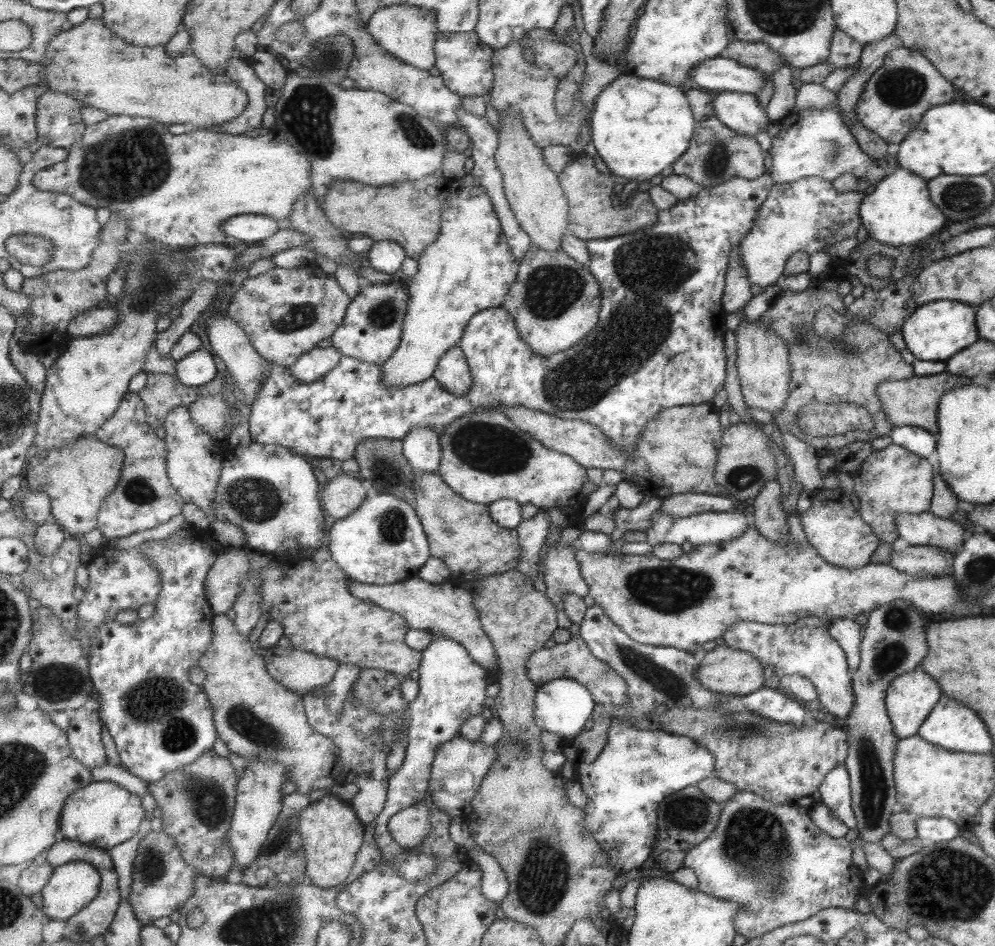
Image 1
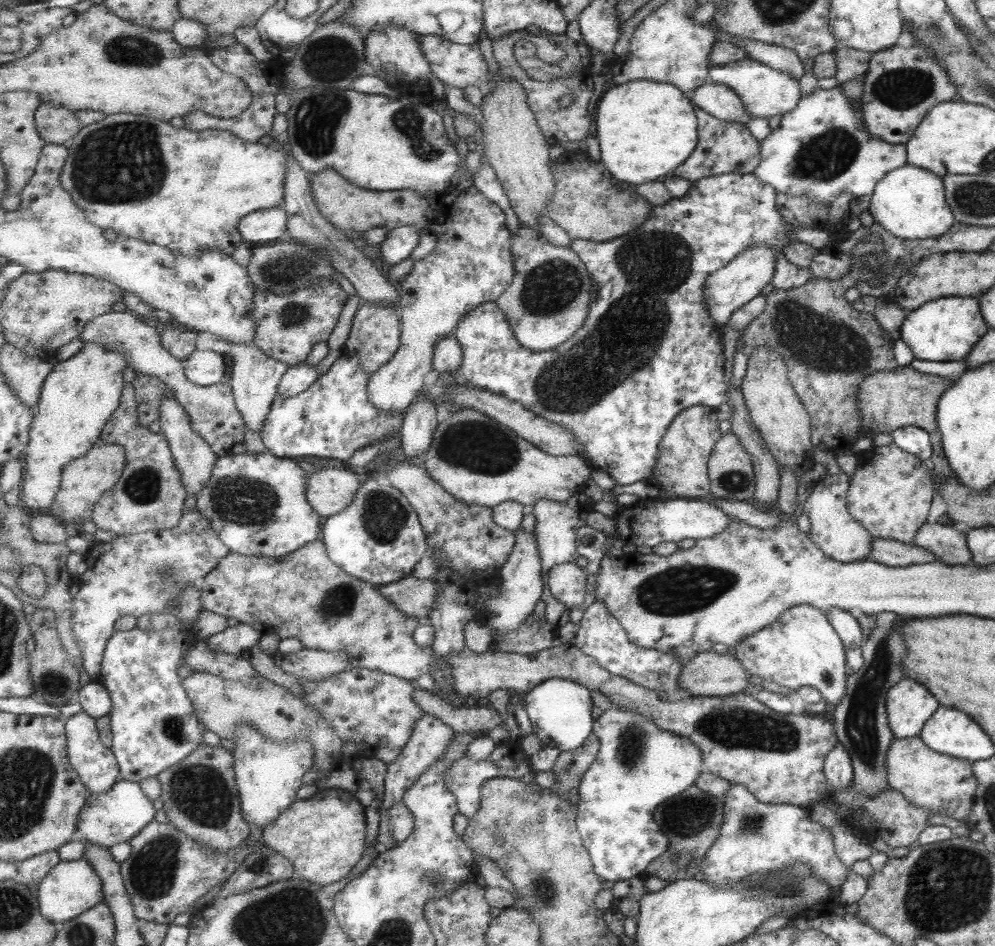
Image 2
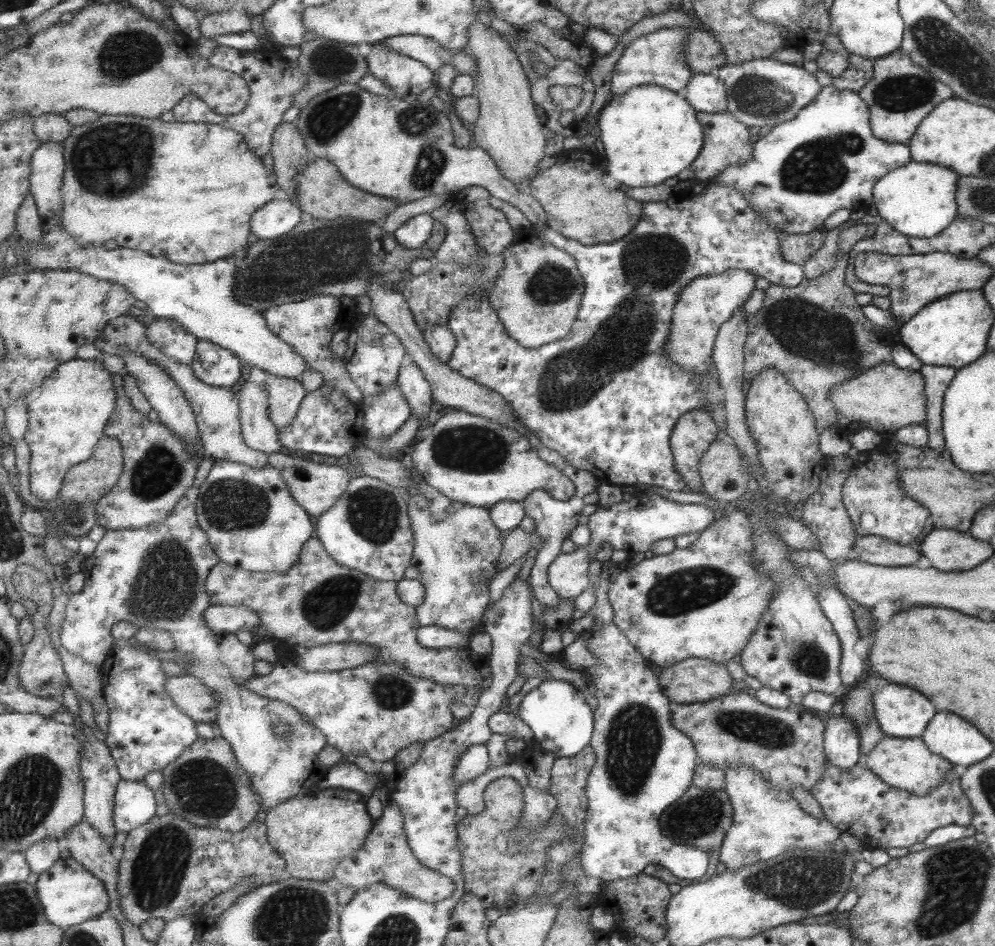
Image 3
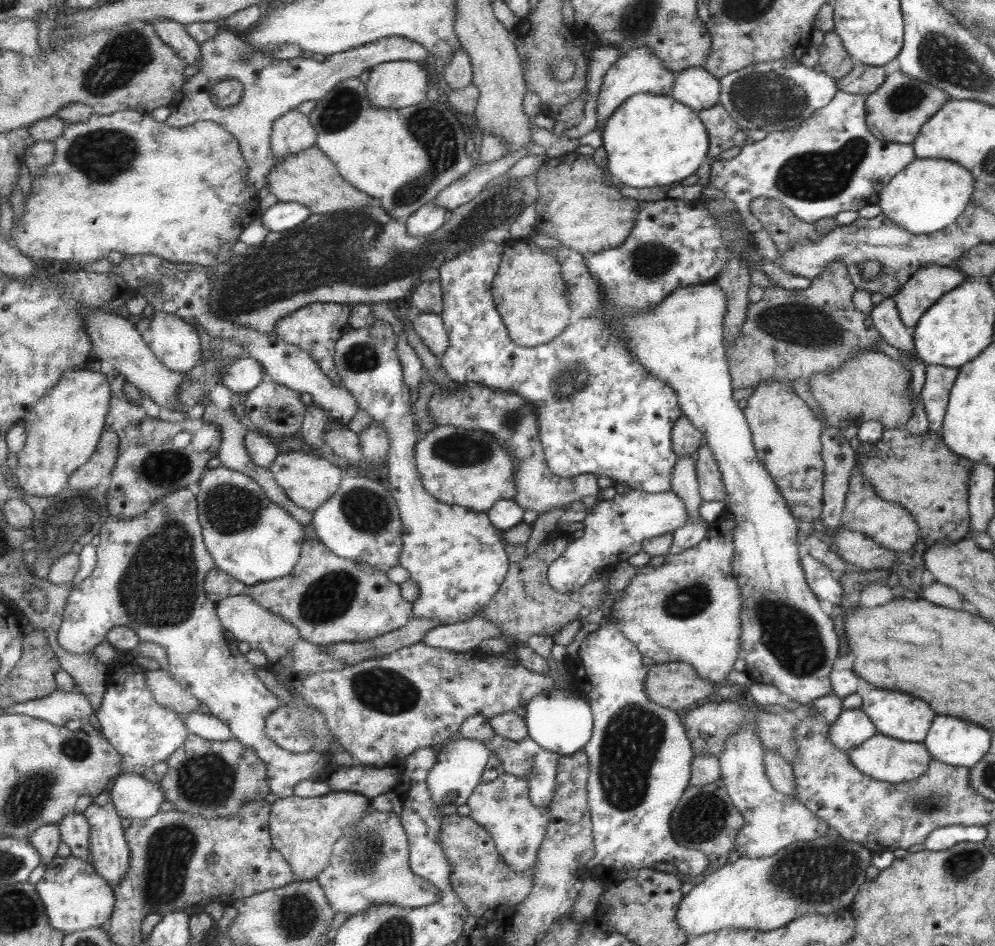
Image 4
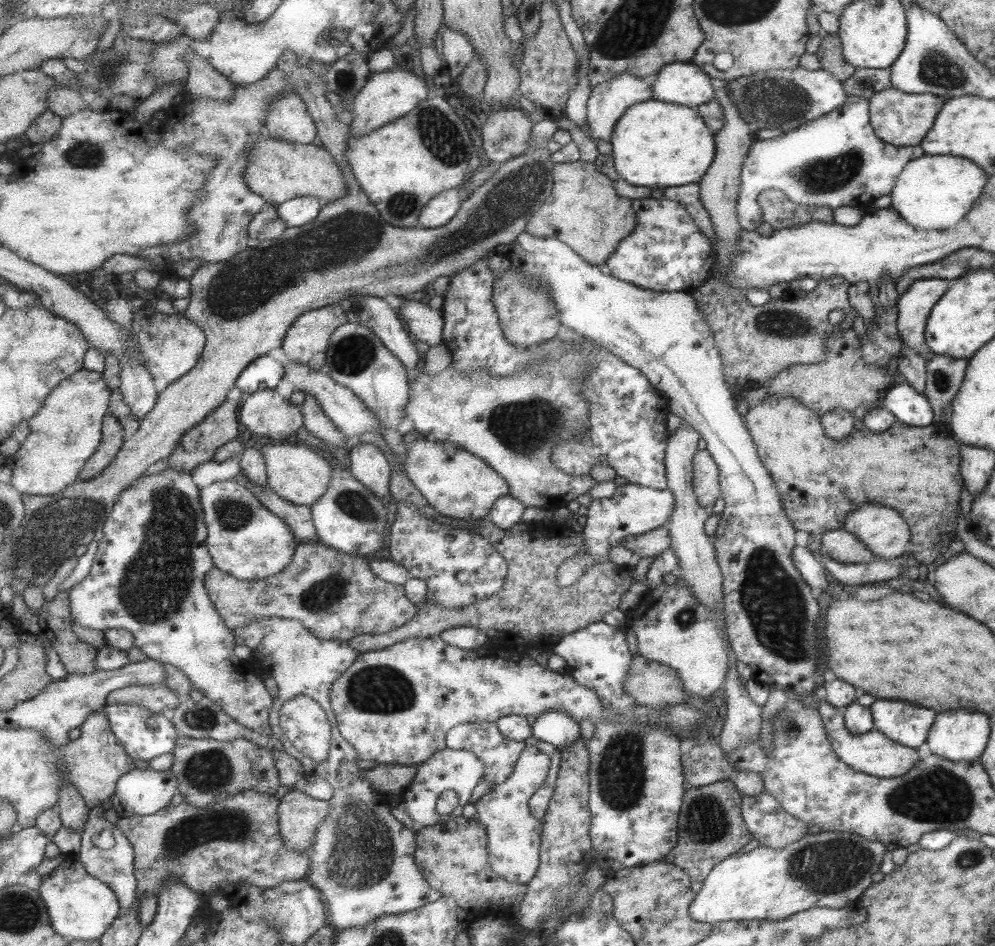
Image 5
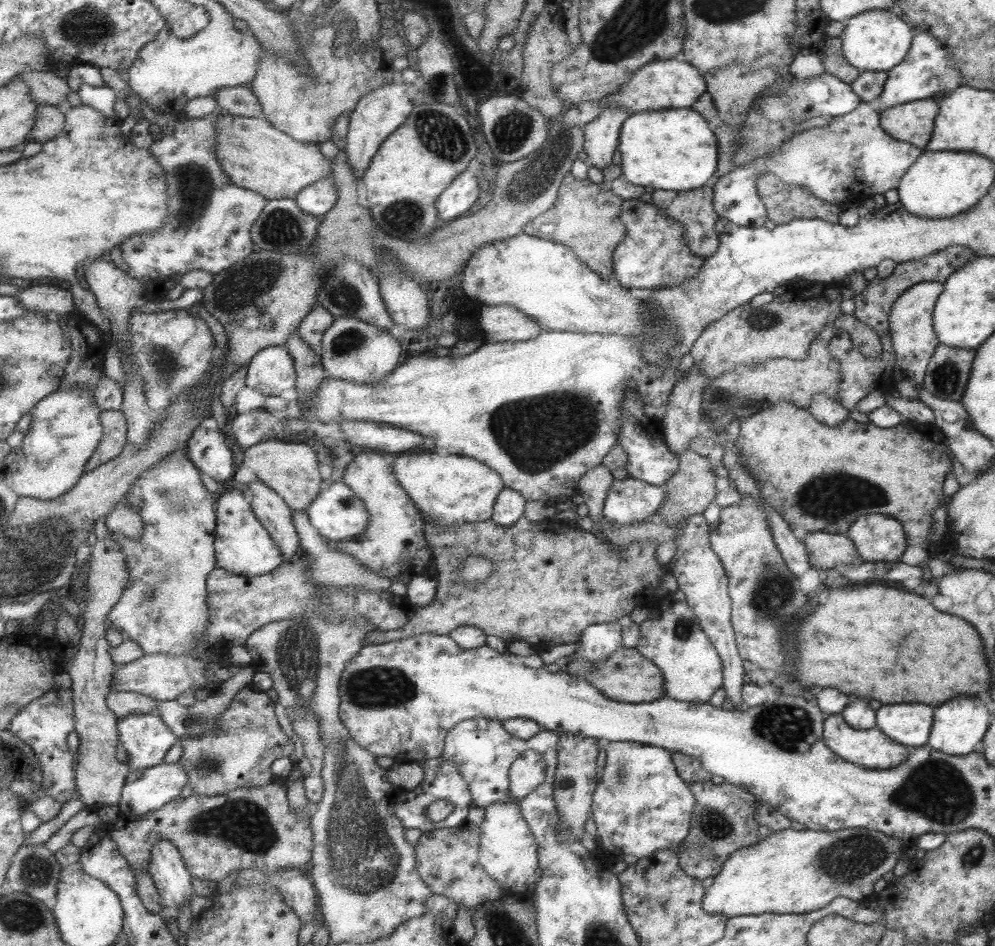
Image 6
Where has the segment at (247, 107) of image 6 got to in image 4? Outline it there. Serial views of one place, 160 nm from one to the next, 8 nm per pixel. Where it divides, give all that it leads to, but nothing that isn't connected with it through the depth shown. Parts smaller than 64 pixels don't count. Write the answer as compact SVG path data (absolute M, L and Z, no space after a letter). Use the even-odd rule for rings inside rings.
M155 18L151 24L155 26L162 40L168 46L173 47L181 58L185 58L188 64L195 64L195 62L200 61L198 66L201 66L203 61L201 45L189 36L185 25L167 18Z

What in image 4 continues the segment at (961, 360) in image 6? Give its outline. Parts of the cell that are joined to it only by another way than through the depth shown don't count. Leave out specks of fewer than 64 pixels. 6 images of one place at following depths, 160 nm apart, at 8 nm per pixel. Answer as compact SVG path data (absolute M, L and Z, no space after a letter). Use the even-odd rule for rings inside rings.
M925 365L919 401L928 420L928 430L931 432L940 433L942 429L948 394L957 376L957 369L943 365Z

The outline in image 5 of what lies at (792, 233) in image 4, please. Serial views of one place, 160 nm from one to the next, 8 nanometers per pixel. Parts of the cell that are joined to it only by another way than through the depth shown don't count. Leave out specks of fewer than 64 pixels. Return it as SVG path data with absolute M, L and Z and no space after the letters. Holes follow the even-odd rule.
M768 188L763 190L761 194L755 197L756 204L759 208L762 222L769 224L773 231L781 230L782 228L791 228L792 226L801 226L807 223L809 218L817 218L821 223L833 223L832 209L827 207L817 206L801 206L798 203L793 203L788 199L779 188Z

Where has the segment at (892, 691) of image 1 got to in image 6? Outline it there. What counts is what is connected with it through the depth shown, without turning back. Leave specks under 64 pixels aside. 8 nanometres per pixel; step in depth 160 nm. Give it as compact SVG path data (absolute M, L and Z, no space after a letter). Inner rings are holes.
M884 704L875 711L877 730L910 749L926 744L933 708L925 704Z

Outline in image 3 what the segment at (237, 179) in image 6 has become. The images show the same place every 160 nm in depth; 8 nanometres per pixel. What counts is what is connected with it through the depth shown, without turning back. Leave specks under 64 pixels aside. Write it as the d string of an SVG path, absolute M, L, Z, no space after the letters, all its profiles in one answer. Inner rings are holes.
M327 159L309 160L307 168L298 176L297 203L305 213L323 220L335 220L347 216L361 222L382 222L396 209L400 202L394 198L382 197L353 186L338 169Z

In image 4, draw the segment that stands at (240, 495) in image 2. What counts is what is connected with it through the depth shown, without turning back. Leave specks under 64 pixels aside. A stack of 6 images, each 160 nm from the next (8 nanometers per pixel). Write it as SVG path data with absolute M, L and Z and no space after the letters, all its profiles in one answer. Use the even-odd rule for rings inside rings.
M225 466L210 469L199 482L197 496L204 542L219 569L251 586L293 573L307 542L304 524L273 502L251 475Z

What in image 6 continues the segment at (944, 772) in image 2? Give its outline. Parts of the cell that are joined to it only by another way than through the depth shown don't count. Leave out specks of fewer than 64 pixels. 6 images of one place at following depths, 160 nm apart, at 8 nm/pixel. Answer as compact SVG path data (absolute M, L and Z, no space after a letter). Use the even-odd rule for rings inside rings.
M841 714L827 715L822 725L822 738L835 754L847 762L855 763L857 766L868 769L887 770L901 765L910 754L910 749L887 738L886 734L875 727L867 730L859 730L851 727Z

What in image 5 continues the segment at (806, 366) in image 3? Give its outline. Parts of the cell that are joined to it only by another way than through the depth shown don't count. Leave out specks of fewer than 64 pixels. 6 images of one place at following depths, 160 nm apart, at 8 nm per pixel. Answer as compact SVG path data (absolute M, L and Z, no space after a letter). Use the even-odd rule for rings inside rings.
M843 277L822 278L817 281L811 292L786 290L781 297L769 300L761 306L751 305L741 289L732 289L719 279L706 280L696 287L691 295L698 304L698 309L702 311L707 326L710 326L711 334L714 335L715 346L722 355L722 371L726 375L729 387L750 386L769 382L788 366L817 364L826 359L825 341L833 333L851 328L853 318L858 315L848 302L849 285ZM831 310L842 310L845 314L844 319L836 325L830 324L827 314Z

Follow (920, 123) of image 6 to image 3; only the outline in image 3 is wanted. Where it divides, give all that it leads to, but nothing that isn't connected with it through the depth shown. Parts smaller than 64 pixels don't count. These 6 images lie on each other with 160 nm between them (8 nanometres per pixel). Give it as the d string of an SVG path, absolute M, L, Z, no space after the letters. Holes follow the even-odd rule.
M900 49L886 57L872 60L871 80L857 92L869 107L870 129L875 138L886 143L904 143L917 132L922 118L941 101L951 98L951 90L945 83L931 78L930 74L901 54Z

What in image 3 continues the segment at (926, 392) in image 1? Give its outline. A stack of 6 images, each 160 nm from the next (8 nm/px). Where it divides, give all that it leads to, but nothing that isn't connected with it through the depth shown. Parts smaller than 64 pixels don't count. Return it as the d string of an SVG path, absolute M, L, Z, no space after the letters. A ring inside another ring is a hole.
M891 363L872 366L859 376L832 386L829 397L838 411L836 426L846 434L864 428L894 433L910 424L926 424L925 379L917 371L900 369Z

